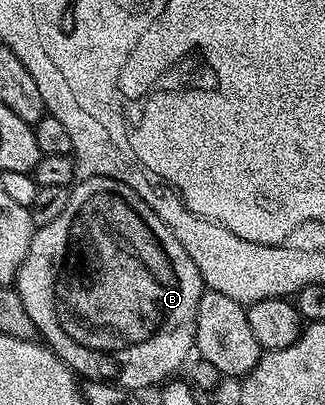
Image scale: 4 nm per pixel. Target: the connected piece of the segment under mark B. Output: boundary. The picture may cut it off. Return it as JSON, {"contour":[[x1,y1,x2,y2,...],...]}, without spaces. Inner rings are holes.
{"contour":[[90,174,87,177,87,180,79,179,70,188,67,208,53,222,48,222,48,226,35,231,32,242,28,246,28,254,16,277,20,302,24,306,24,310,28,310,28,318,32,318,32,322,36,322,36,330,46,347,51,348,57,356,65,357,75,373,87,372,87,377,110,380,112,374,106,369,105,362,90,356,90,352,99,352,102,356,114,352,115,362,122,364,126,360,126,348,134,348,139,344,142,349,138,352,138,360,140,363,146,364,146,368,136,369,134,376,142,384,156,383,155,385,157,385,167,379,166,372,162,368,180,367,182,359,194,348,194,319,204,291,202,275,200,270,196,270,196,262,192,262,192,258,188,258,188,250,184,250,184,246,180,246,180,242,176,242,176,234,172,234,172,230,168,230,168,226,164,226,164,222,152,210,152,206,148,206,148,202,144,202,144,198,140,198,140,194,136,194,136,190,107,176]]}

